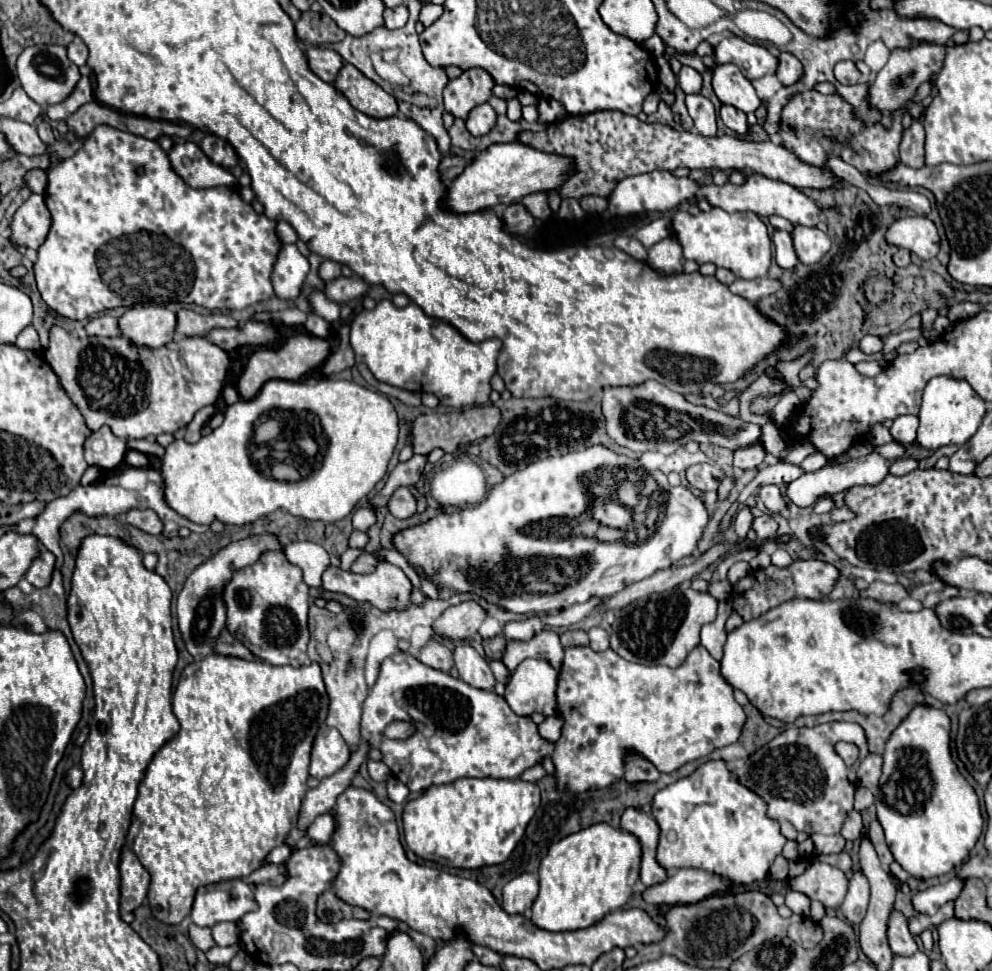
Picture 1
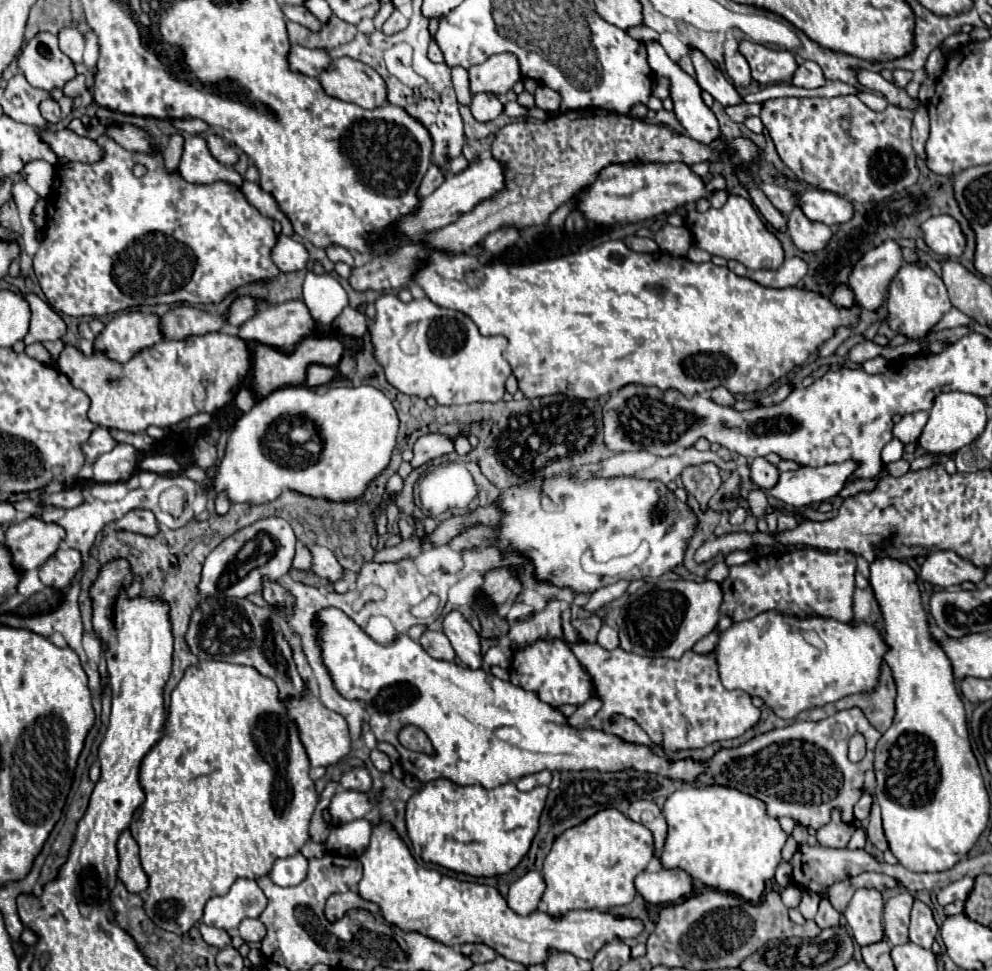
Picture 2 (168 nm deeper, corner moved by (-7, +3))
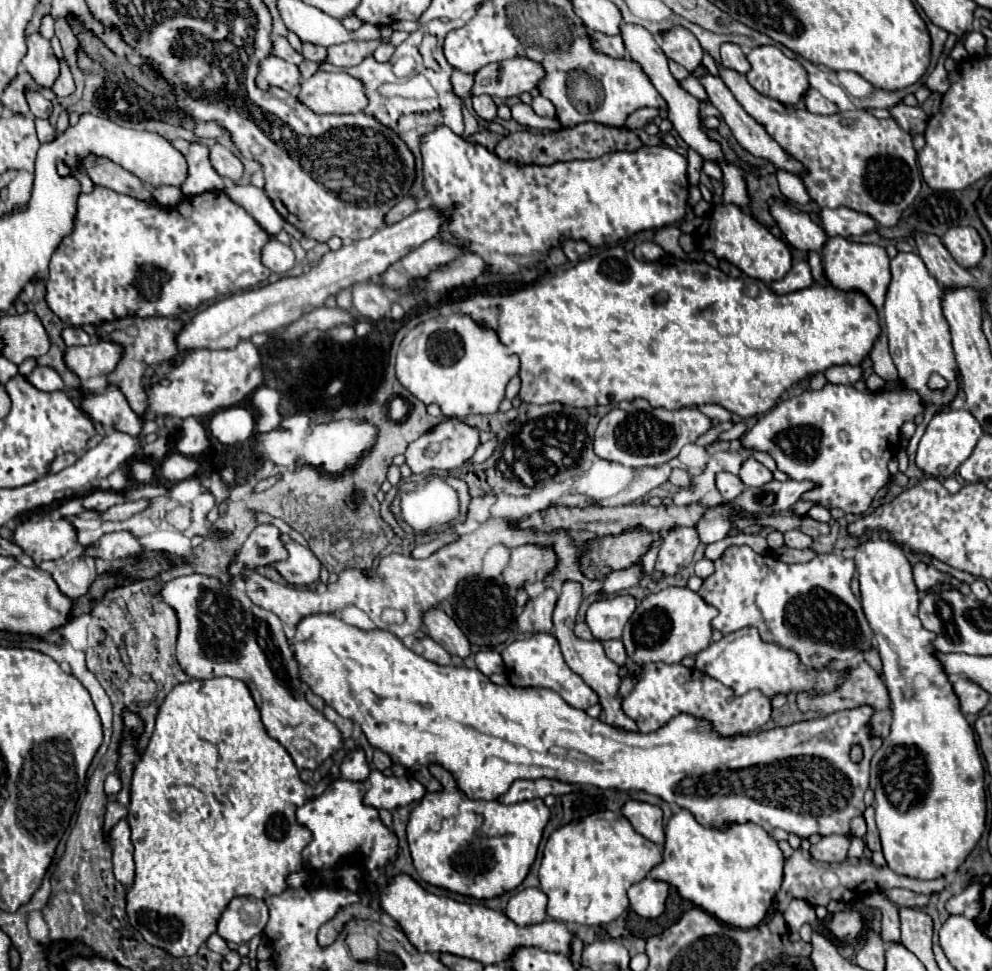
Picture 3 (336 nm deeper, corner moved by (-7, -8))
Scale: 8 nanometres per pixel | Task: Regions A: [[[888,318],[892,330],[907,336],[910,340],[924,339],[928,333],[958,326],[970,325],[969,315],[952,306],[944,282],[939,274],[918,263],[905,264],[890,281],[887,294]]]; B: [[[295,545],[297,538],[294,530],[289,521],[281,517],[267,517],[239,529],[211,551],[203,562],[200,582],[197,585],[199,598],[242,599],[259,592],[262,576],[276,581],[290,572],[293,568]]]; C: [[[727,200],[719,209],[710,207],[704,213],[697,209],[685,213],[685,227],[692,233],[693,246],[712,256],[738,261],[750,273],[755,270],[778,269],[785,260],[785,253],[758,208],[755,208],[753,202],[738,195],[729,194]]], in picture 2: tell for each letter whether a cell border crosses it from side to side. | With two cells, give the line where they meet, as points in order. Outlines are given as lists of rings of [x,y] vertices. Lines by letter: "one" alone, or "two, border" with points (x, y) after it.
A: two, border (952, 306), (940, 318), (930, 331)
B: one
C: one

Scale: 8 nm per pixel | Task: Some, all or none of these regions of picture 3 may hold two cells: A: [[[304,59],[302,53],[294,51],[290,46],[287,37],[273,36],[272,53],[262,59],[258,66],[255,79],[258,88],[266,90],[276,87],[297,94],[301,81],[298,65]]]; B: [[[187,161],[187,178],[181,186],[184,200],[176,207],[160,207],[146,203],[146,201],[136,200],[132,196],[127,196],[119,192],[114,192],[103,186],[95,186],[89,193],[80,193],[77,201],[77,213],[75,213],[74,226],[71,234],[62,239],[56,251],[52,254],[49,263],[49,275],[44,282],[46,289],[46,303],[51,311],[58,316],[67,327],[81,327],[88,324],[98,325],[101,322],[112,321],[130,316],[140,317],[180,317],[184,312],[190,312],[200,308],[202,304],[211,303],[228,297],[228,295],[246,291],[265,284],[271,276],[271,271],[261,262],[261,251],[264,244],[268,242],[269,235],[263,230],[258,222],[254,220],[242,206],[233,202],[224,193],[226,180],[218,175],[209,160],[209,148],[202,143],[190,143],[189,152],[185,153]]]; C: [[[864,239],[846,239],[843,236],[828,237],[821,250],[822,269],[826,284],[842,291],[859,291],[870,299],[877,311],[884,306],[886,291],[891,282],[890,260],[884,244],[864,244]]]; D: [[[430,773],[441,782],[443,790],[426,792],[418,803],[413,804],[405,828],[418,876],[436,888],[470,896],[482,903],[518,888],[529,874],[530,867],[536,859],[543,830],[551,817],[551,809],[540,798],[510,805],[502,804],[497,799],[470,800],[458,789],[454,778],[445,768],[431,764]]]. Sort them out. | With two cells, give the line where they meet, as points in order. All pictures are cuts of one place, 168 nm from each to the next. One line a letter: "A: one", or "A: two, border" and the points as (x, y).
A: two, border (271, 55), (276, 55), (297, 65)
B: two, border (222, 191), (204, 191), (201, 194), (187, 195), (185, 197)
C: one
D: one

